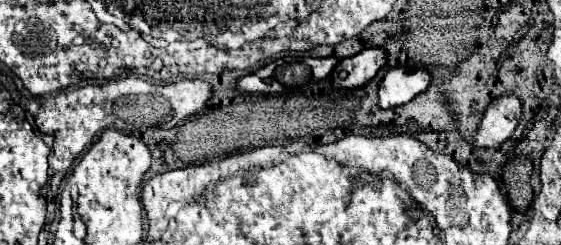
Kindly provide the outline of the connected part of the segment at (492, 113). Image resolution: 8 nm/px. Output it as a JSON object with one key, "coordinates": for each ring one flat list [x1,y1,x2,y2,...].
{"coordinates":[[502,95,494,99,476,131,476,147,498,147,516,129,522,117,522,101,516,95]]}

